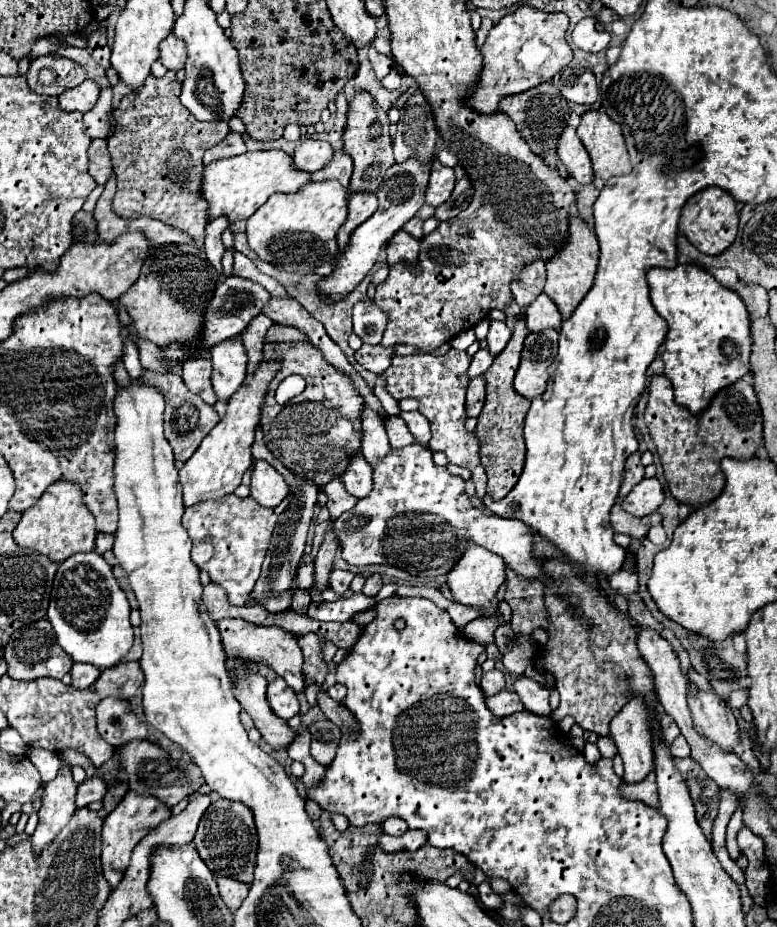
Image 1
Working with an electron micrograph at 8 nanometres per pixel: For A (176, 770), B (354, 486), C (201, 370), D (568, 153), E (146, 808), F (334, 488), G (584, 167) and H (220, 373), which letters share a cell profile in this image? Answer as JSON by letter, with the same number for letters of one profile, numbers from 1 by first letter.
{"A":1,"B":2,"C":3,"D":4,"E":5,"F":6,"G":4,"H":7}

